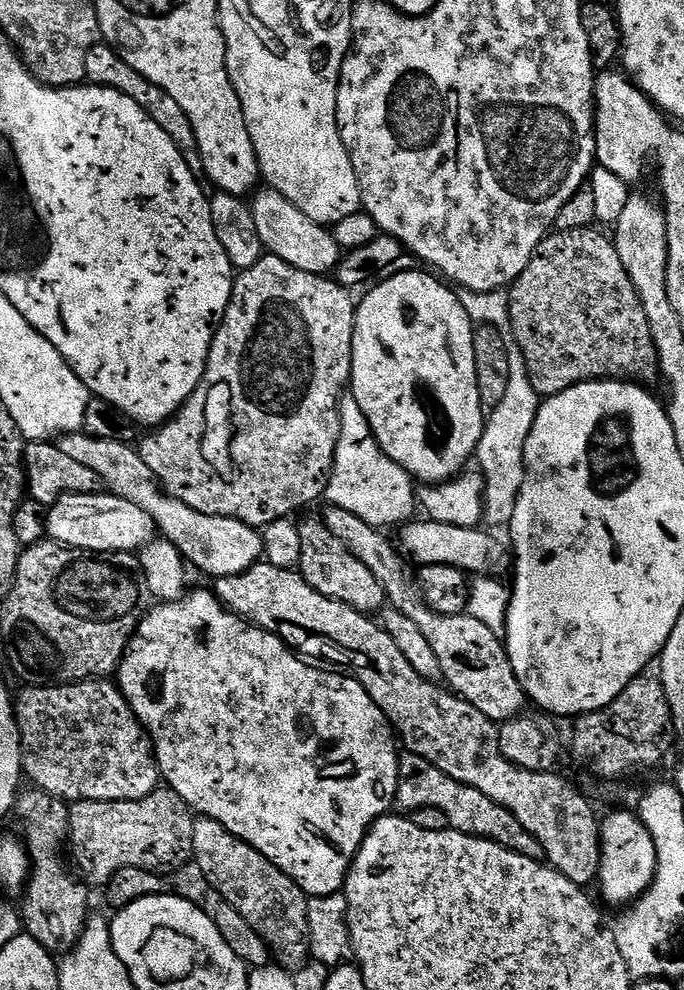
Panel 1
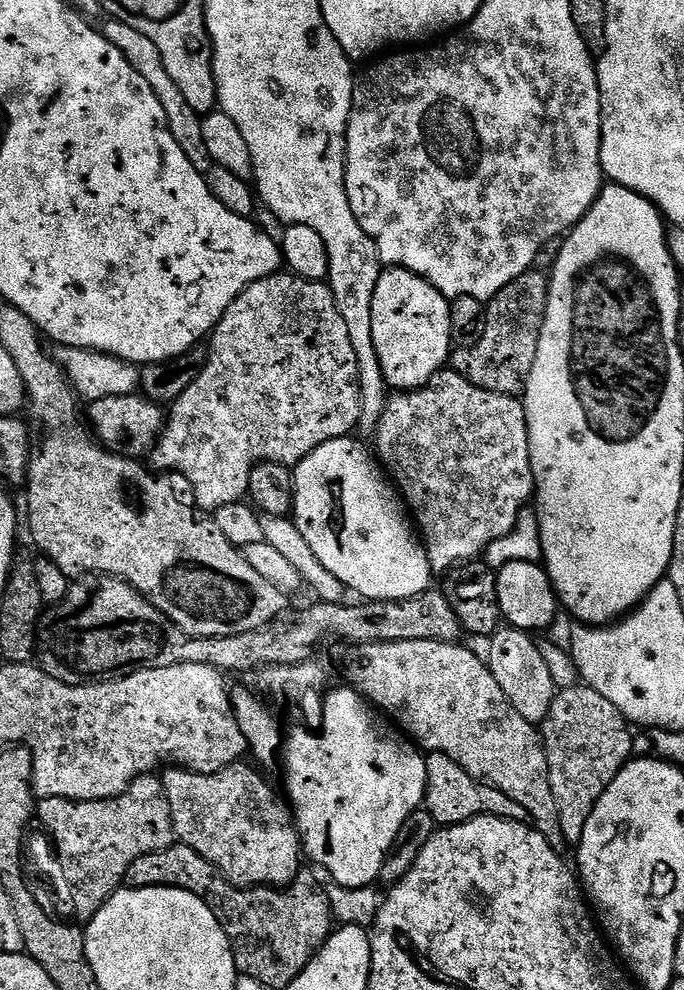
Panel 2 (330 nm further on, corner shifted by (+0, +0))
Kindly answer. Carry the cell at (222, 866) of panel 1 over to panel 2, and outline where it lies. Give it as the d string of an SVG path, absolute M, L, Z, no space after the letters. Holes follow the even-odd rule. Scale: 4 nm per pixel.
M237 762L221 772L198 774L184 768L169 767L162 779L166 798L172 807L172 825L177 841L202 854L202 858L213 864L234 887L284 888L287 884L293 884L302 871L300 834L296 830L291 807L281 797L280 801L275 790L259 776L261 773L252 768L247 768L244 762Z

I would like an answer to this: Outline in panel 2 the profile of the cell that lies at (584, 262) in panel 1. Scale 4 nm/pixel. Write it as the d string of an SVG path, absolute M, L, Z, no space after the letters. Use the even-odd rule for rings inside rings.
M529 270L522 273L514 282L510 282L493 300L487 301L485 307L485 330L481 340L469 348L457 347L450 357L451 371L466 378L475 388L490 390L494 394L506 394L519 397L530 378L534 358L538 354L540 331L544 325L544 315L548 305L548 276L545 273Z

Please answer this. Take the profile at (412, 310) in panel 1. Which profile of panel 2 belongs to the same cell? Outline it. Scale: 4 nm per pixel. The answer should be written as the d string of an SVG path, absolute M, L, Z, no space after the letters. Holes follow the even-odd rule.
M389 267L381 271L378 286L374 286L372 337L374 350L378 350L375 363L392 390L423 388L449 363L454 351L450 301L418 274Z

